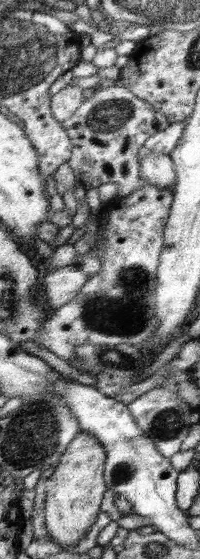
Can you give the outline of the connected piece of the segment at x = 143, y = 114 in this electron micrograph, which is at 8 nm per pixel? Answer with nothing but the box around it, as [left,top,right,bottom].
[61,83,170,197]

